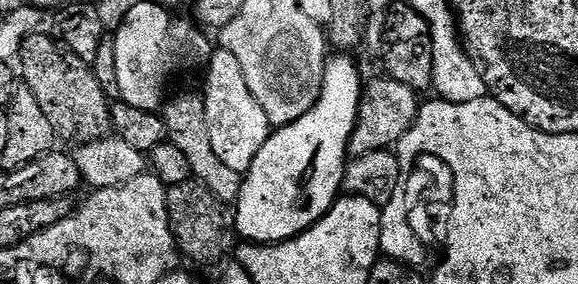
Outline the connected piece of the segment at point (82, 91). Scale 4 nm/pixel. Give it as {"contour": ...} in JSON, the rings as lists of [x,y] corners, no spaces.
{"contour":[[[34,32],[23,42],[18,56],[18,73],[23,84],[38,99],[61,142],[73,141],[73,146],[79,147],[103,140],[113,132],[110,99],[98,87],[92,66],[78,59],[63,41],[45,33]]]}

